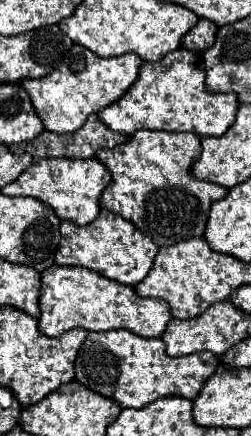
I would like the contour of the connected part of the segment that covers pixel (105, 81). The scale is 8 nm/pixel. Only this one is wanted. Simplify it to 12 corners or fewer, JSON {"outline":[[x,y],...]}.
{"outline":[[73,45],[47,77],[25,79],[43,127],[77,131],[137,79],[135,53]]}

